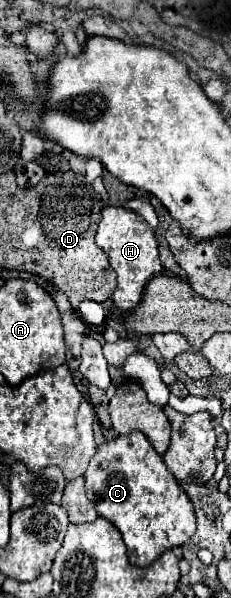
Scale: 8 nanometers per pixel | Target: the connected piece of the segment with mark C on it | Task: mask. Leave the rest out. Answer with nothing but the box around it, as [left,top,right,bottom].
[85,431,195,567]

